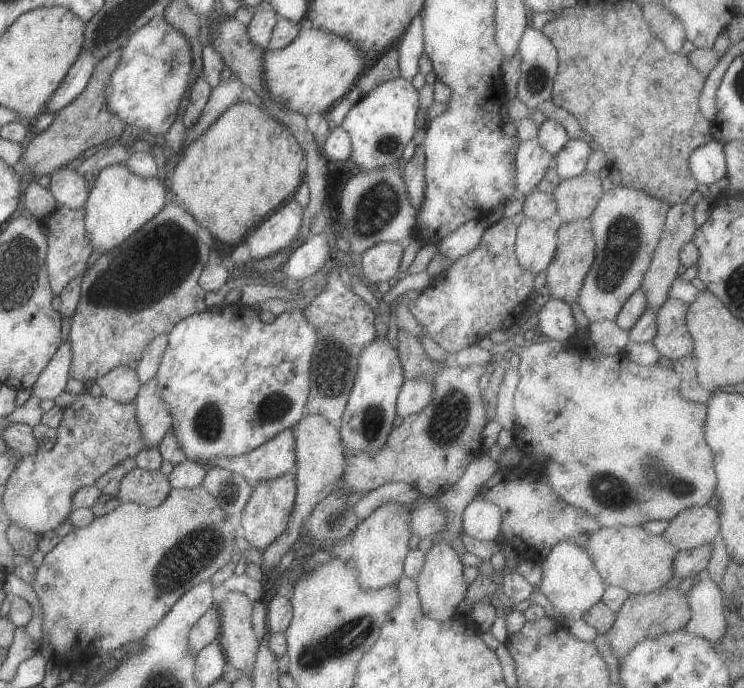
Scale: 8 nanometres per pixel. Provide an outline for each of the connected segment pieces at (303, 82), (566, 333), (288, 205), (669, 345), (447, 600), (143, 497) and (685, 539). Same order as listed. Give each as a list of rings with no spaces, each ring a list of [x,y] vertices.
[[[305,22],[300,29],[300,34],[288,46],[278,48],[278,50],[270,50],[270,48],[265,50],[262,72],[264,72],[264,80],[266,80],[266,88],[270,92],[270,98],[276,104],[280,103],[282,108],[288,108],[290,112],[300,112],[302,116],[309,117],[318,113],[325,115],[341,99],[346,97],[373,59],[372,55],[364,54],[360,48],[356,48],[354,42],[340,38],[332,32],[318,30]]]
[[[550,298],[537,314],[538,332],[560,342],[572,340],[578,326],[570,305],[564,300]]]
[[[293,198],[284,202],[263,220],[244,240],[253,260],[262,260],[290,248],[300,238],[304,218],[300,203]]]
[[[669,297],[658,309],[658,332],[652,342],[661,356],[672,361],[694,352],[694,340],[686,326],[688,305],[681,299]]]
[[[433,538],[433,547],[425,552],[425,563],[420,576],[417,578],[417,589],[422,610],[428,618],[444,622],[456,616],[457,609],[462,600],[466,599],[466,591],[472,581],[464,576],[464,564],[458,552],[444,540]]]
[[[137,467],[122,478],[117,497],[121,503],[134,501],[150,508],[160,506],[168,498],[171,488],[168,477],[160,469]]]
[[[710,504],[682,510],[669,521],[666,532],[663,532],[664,538],[678,551],[711,544],[720,534],[719,513]]]

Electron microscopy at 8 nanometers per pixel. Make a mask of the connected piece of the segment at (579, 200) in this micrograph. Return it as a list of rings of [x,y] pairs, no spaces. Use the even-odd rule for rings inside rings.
[[[588,170],[572,179],[561,179],[553,192],[558,204],[556,220],[568,224],[589,218],[604,191],[597,173]]]

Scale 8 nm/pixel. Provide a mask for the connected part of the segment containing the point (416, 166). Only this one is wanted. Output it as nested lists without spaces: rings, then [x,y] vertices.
[[[420,144],[416,148],[414,156],[401,168],[406,188],[408,188],[408,196],[410,196],[410,202],[412,202],[416,213],[420,212],[422,200],[424,200],[424,190],[426,188],[425,162],[424,146]]]

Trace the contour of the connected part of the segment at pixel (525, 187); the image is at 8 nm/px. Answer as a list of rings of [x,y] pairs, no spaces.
[[[537,139],[522,141],[516,151],[517,196],[534,191],[554,160],[555,156],[546,152]]]

